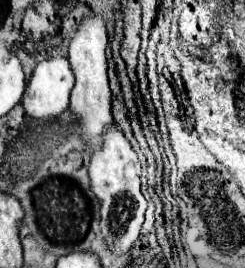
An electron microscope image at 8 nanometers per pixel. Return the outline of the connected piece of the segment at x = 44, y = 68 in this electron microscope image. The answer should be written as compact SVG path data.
M50 58L34 68L24 90L22 106L34 120L54 120L68 108L72 90L72 68L66 58Z

